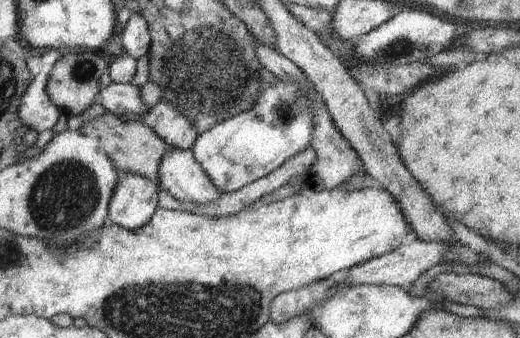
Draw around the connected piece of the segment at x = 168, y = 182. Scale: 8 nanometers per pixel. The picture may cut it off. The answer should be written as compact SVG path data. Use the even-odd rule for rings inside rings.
M173 148L159 161L158 188L171 193L177 201L211 203L221 191L195 161L192 150Z

